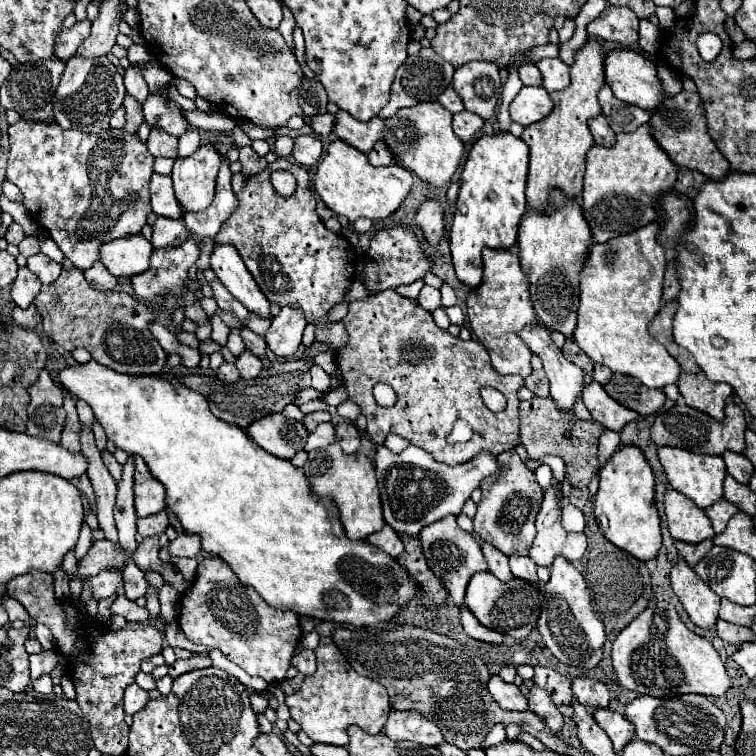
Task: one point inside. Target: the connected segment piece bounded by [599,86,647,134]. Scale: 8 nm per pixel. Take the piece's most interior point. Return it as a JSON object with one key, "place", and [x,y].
{"place":[622,117]}

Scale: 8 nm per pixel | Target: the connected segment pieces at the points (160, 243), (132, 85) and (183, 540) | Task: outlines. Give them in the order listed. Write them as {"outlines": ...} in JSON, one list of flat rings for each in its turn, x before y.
{"outlines":[[[157,218,153,224,153,238,151,244,153,248,165,248,165,246,179,246,183,244,191,232,187,230,183,218,171,220,171,218]],[[129,66,125,70,125,88,127,88,127,94,133,96,137,102,145,102,145,98,149,96,149,90,147,90,147,84,143,80,143,74,137,66]],[[179,534,175,538,175,542,169,544,169,556,171,558,195,558,201,550,201,544,199,544,199,538,197,536,185,536,185,534]]]}

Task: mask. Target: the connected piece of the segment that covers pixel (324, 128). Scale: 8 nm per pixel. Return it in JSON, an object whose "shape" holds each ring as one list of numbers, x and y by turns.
{"shape":[[317,114,311,118,311,130,315,134,321,134,321,136,327,136,331,134,331,128,333,128,333,122,335,122,335,116,333,114]]}

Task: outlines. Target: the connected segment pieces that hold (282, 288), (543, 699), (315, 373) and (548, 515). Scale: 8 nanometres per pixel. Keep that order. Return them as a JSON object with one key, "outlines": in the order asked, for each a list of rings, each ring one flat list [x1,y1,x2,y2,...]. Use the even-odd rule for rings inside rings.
{"outlines":[[[277,158,261,174,247,178,239,194,239,206,229,220,223,222,215,242,229,242,239,250,245,266,269,302,303,310,307,322,313,322,317,328,345,328,343,322,329,322,327,314,345,298,353,282,355,248,341,234,323,226,315,212,315,196,309,190,309,172,295,164,295,160],[273,170,285,170,295,176,297,188,291,196,275,192,269,180,269,172]],[[533,686,533,688,529,690,527,700,529,700,529,710,531,710,533,714,541,716,543,722,547,724,547,728,549,728,551,732,557,734,557,732,563,728,563,714,557,710,557,706,553,704,553,700,549,698,549,694,547,694,543,688]],[[313,366,311,370,311,388,315,388,315,390,319,390,319,392,329,392,329,388,331,388,331,384,333,384,333,380,331,380,331,376,325,372,325,370,321,370,319,366]],[[555,488,545,490,543,506,535,520,537,538,529,550,529,558,537,566,551,566,555,556,563,556,569,562,579,560,587,548,587,536,583,532,565,532,561,526,561,504]]]}

